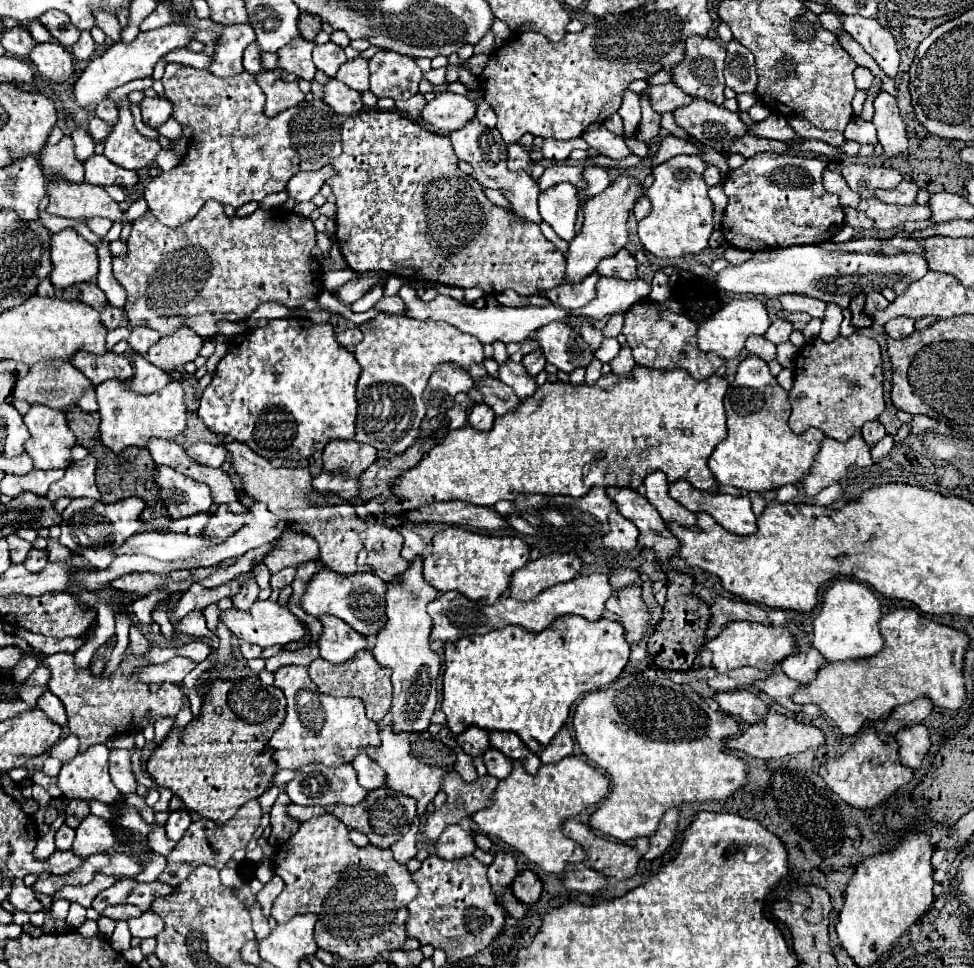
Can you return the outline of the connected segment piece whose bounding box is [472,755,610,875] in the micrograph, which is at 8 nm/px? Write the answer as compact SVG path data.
M570 755L560 763L540 765L536 775L526 773L522 763L514 759L512 773L498 783L490 805L482 811L476 811L472 820L482 833L500 837L544 871L560 875L568 863L584 861L584 849L576 841L562 835L562 821L578 815L590 805L600 803L606 797L608 787L608 777L576 755Z

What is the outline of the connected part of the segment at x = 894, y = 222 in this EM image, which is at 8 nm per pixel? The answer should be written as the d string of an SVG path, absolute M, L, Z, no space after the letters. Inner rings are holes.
M872 197L868 201L866 215L874 221L874 229L896 229L902 227L906 221L920 221L930 219L928 205L908 205L908 207L896 207L880 203L880 199Z

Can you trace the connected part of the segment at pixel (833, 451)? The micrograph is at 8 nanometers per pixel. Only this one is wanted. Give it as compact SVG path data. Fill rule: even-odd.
M862 433L852 435L852 439L840 443L836 439L824 437L820 451L816 453L812 471L804 479L806 495L814 497L824 487L840 481L848 469L870 465L870 447L864 443Z

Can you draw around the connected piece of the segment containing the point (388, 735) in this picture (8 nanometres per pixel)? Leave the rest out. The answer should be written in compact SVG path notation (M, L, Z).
M392 723L380 729L380 747L368 747L366 753L372 761L376 761L384 773L386 773L386 785L394 791L400 791L404 795L410 795L418 803L417 818L422 816L426 805L434 799L434 795L440 791L442 775L456 769L464 781L476 781L476 769L472 765L472 757L462 751L462 747L456 743L456 739L450 735L450 731L444 727L440 735L430 735L428 731L422 733L396 733L392 731Z

